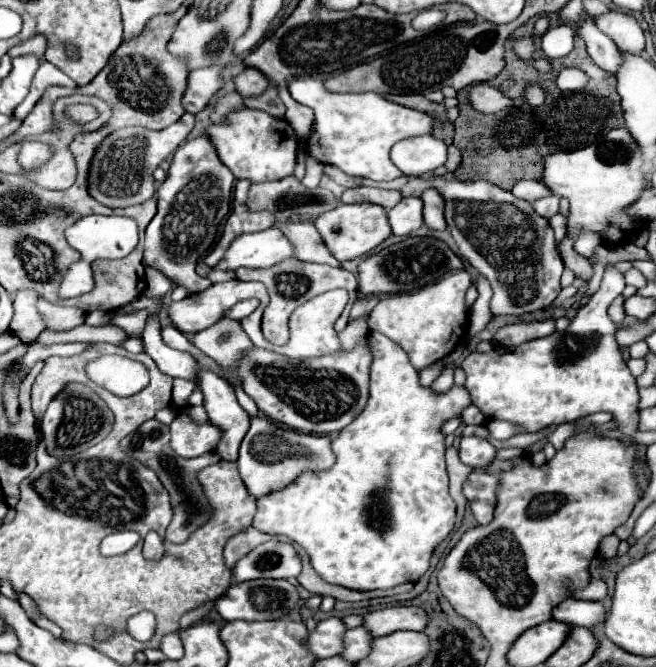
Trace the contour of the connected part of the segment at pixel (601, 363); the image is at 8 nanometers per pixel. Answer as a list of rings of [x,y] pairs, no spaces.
[[[607,269],[599,291],[577,311],[567,331],[555,331],[549,337],[533,339],[517,347],[495,347],[489,353],[471,353],[461,363],[467,375],[465,387],[471,395],[471,403],[479,407],[479,411],[487,419],[508,421],[519,427],[527,427],[526,433],[535,433],[549,425],[577,421],[581,417],[587,417],[599,411],[609,411],[613,413],[615,421],[619,421],[623,443],[631,445],[633,443],[631,435],[637,433],[637,423],[639,423],[639,413],[637,413],[639,393],[637,393],[635,377],[629,373],[629,367],[623,361],[621,349],[615,341],[615,333],[619,327],[607,315],[607,307],[611,305],[615,297],[621,295],[623,289],[625,289],[623,275],[615,269]]]

